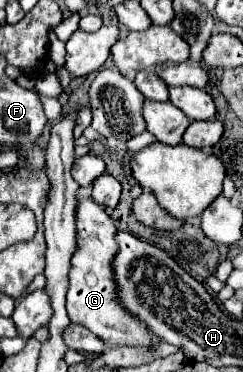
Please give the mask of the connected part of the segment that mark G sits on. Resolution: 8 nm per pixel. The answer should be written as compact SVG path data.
M79 198L77 210L75 210L75 230L77 230L77 248L71 258L71 270L69 270L69 290L67 290L67 312L71 322L79 322L87 326L93 334L97 334L109 348L115 346L151 346L157 342L147 328L141 324L139 318L133 318L127 314L119 304L115 296L115 284L111 274L111 258L115 256L115 224L105 214L105 210L87 198Z

